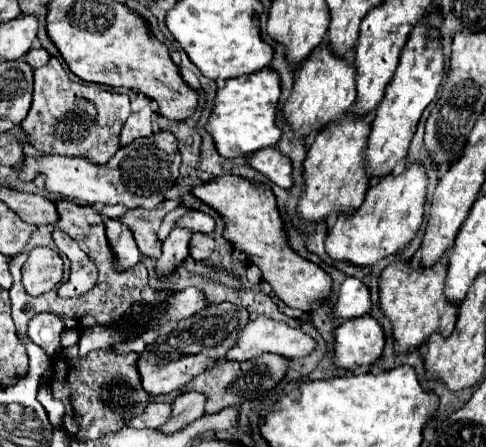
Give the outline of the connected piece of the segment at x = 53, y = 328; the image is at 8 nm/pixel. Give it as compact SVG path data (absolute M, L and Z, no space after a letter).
M36 314L28 324L28 336L32 342L46 348L48 356L56 356L60 346L60 332L64 330L64 322L56 314Z

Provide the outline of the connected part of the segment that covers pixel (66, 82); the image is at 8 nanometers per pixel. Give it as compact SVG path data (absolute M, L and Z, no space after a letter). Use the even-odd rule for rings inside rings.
M50 58L50 62L42 68L36 68L34 76L34 100L32 108L22 122L24 132L28 132L28 140L34 148L46 154L68 154L68 156L88 156L100 164L108 162L120 148L120 130L130 116L130 98L126 94L104 90L98 84L88 82L72 82L68 72L64 70L58 58ZM76 98L88 98L96 104L98 114L96 118L86 118L82 112L72 112L72 104ZM38 100L46 100L46 106L40 108L38 114Z

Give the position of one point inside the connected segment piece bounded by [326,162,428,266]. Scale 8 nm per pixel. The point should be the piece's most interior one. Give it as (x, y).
(392, 212)

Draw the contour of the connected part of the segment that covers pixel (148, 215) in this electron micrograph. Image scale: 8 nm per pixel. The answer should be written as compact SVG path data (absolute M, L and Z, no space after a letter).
M180 198L176 200L168 200L164 204L160 204L160 208L156 210L144 210L144 208L136 208L136 210L128 210L124 216L120 216L120 220L124 220L124 224L128 224L128 228L132 228L134 236L136 236L136 244L140 248L140 252L144 256L150 258L160 258L162 256L162 242L158 240L158 228L160 228L160 218L164 218L172 208L180 206Z

